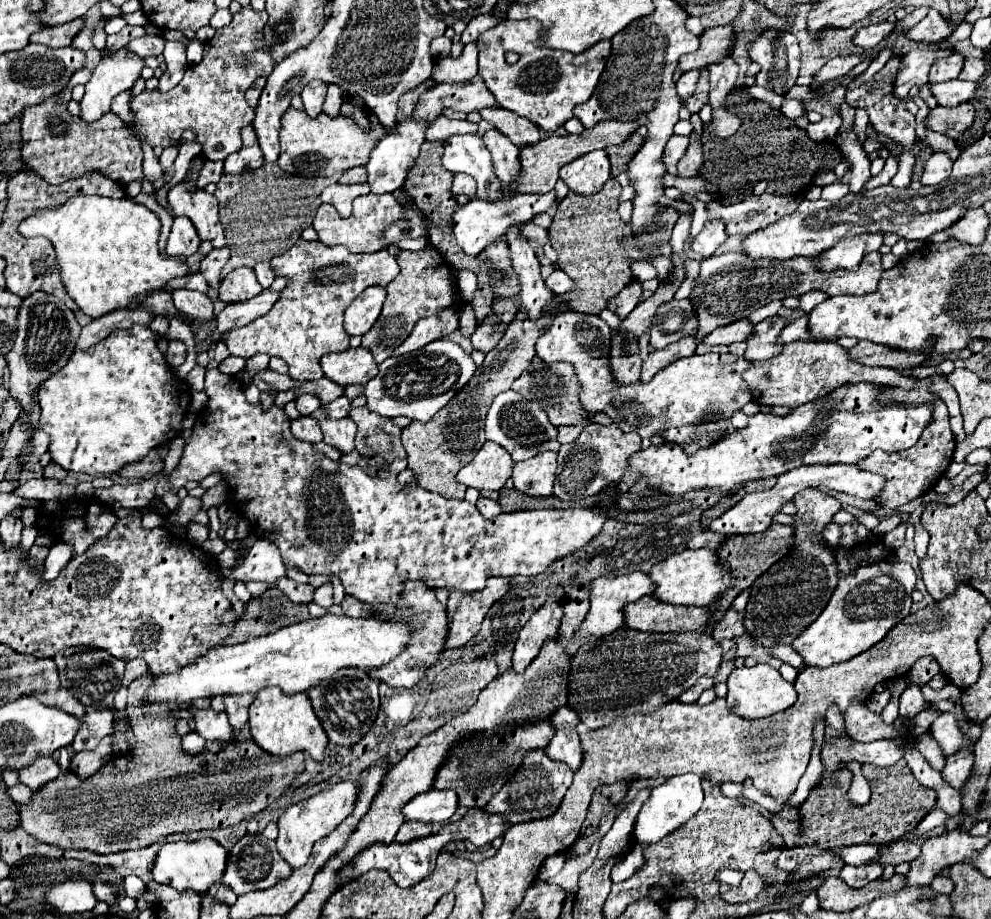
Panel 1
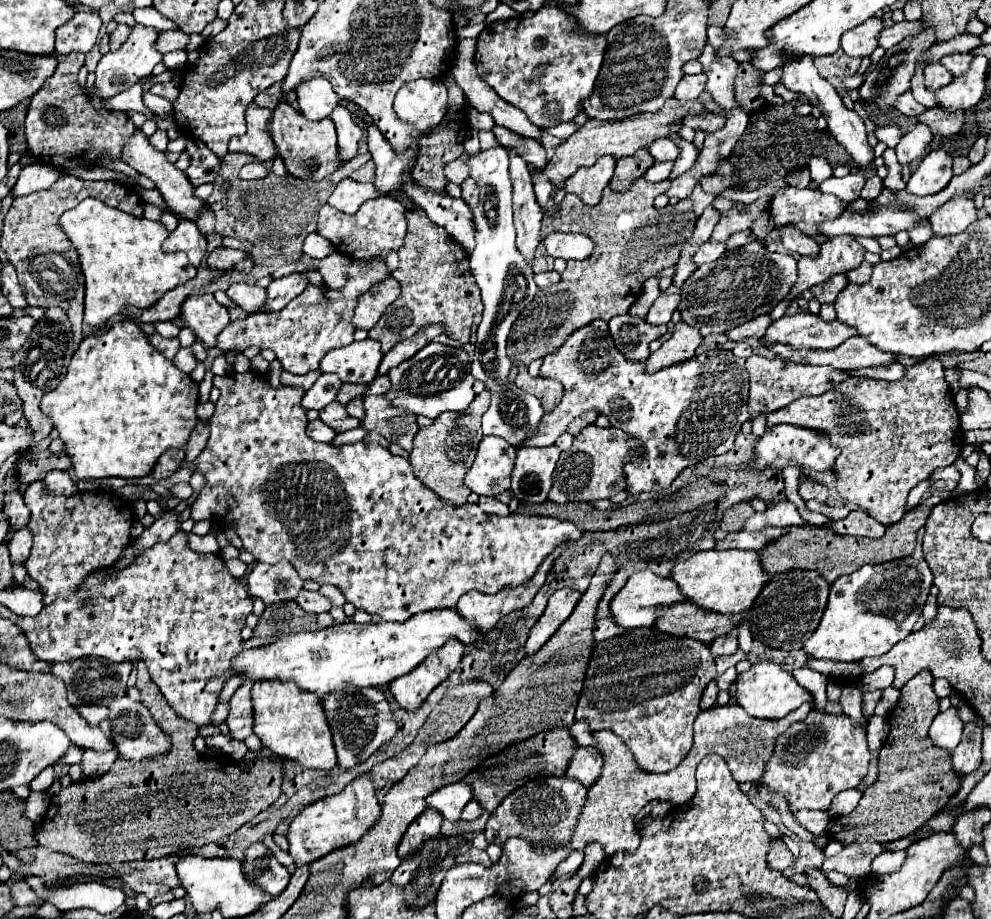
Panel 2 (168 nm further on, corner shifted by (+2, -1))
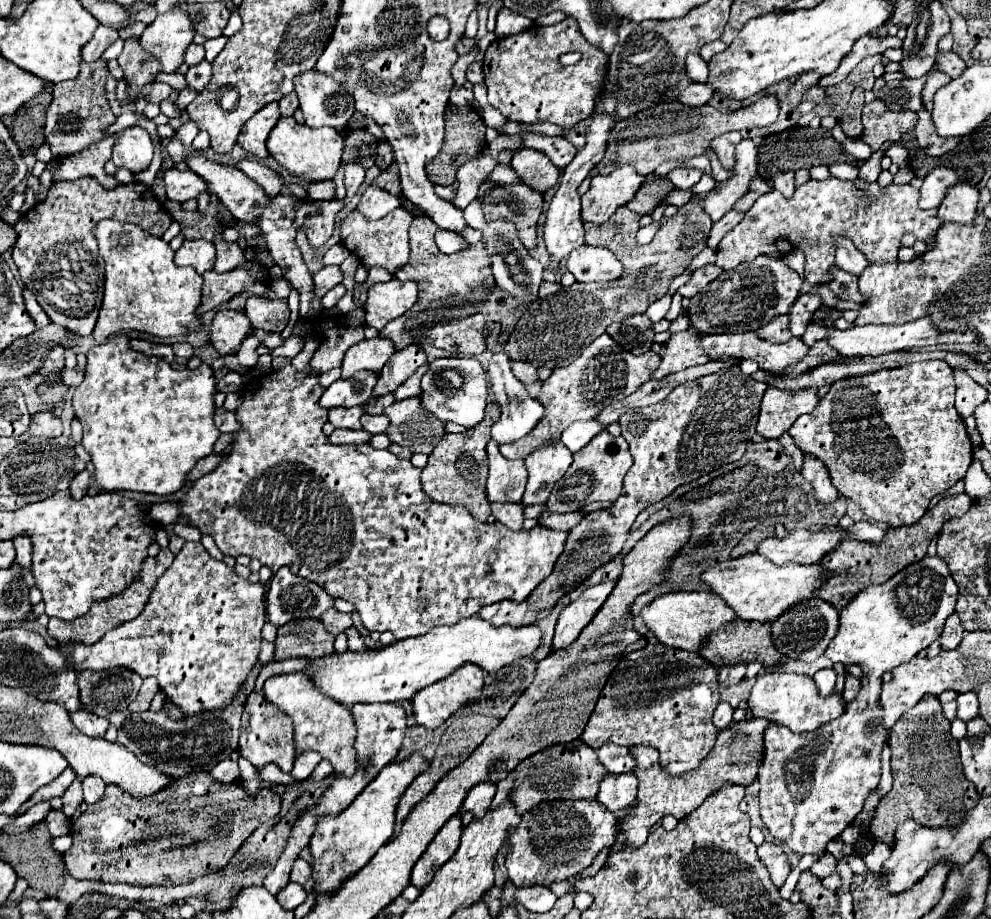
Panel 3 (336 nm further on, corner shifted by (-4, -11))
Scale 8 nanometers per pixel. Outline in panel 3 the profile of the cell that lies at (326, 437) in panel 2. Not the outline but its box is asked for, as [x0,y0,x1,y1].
[329,430,371,444]

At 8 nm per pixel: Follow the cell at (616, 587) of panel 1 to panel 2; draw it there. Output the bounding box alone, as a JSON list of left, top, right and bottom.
[611,570,689,628]

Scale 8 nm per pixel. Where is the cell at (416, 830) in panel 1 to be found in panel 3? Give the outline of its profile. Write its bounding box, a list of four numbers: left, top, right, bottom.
[411,814,461,888]

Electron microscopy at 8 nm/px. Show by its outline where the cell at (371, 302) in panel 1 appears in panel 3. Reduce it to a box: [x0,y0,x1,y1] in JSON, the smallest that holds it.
[365,278,415,330]

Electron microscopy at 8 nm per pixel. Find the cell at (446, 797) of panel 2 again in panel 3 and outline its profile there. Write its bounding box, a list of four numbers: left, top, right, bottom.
[461,784,497,818]

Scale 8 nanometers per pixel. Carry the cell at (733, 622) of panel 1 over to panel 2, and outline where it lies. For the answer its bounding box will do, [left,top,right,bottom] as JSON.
[709,630,737,658]

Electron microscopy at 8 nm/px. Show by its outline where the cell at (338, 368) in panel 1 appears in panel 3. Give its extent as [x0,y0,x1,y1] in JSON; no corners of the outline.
[341,338,395,378]

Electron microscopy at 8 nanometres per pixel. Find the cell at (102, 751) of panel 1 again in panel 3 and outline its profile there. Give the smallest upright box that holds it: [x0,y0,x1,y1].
[63,778,83,818]

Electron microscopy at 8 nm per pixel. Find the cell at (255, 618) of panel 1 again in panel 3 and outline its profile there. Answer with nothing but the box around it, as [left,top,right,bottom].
[275,618,335,660]

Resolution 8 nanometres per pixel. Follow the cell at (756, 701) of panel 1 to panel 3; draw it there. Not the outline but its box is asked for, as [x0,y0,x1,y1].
[749,672,845,732]

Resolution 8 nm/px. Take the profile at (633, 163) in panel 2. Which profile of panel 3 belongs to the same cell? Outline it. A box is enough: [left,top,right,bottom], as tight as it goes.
[625,174,675,214]

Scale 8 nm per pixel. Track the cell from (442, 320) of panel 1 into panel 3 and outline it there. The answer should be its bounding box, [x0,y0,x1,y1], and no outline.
[373,344,427,396]

